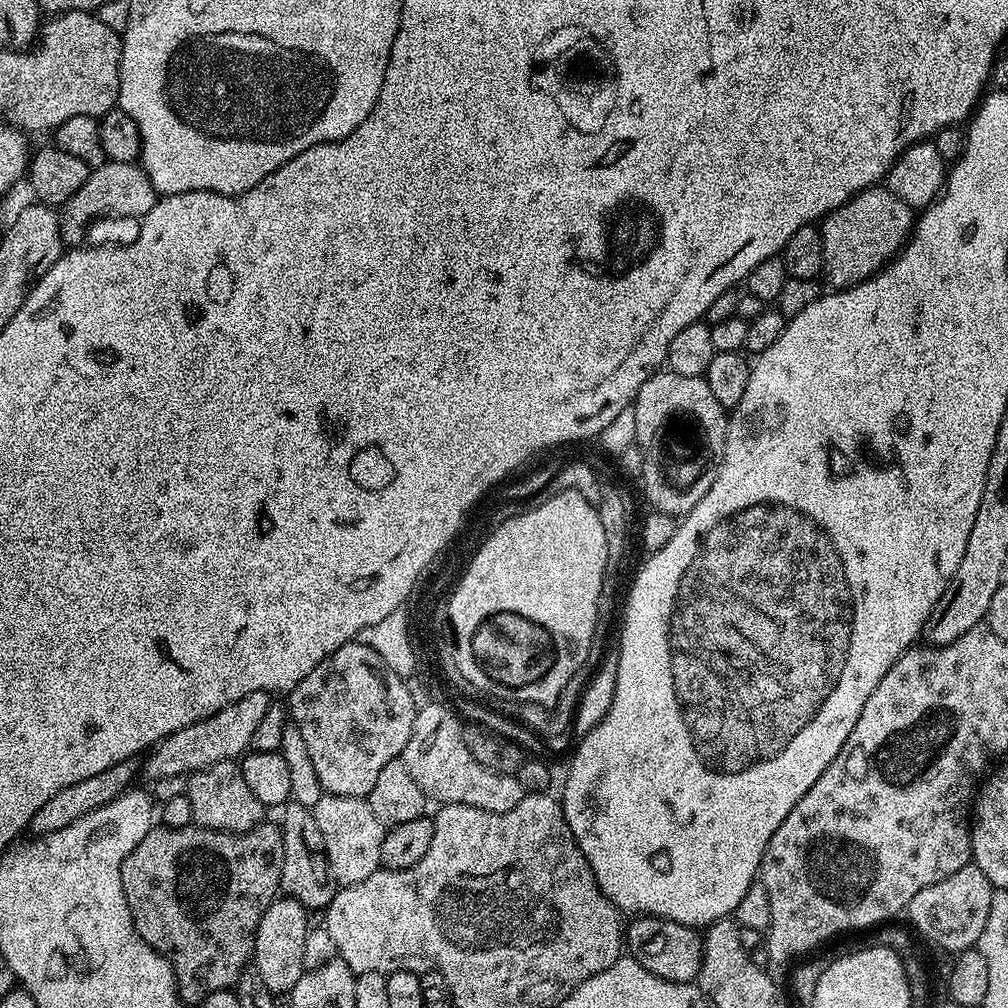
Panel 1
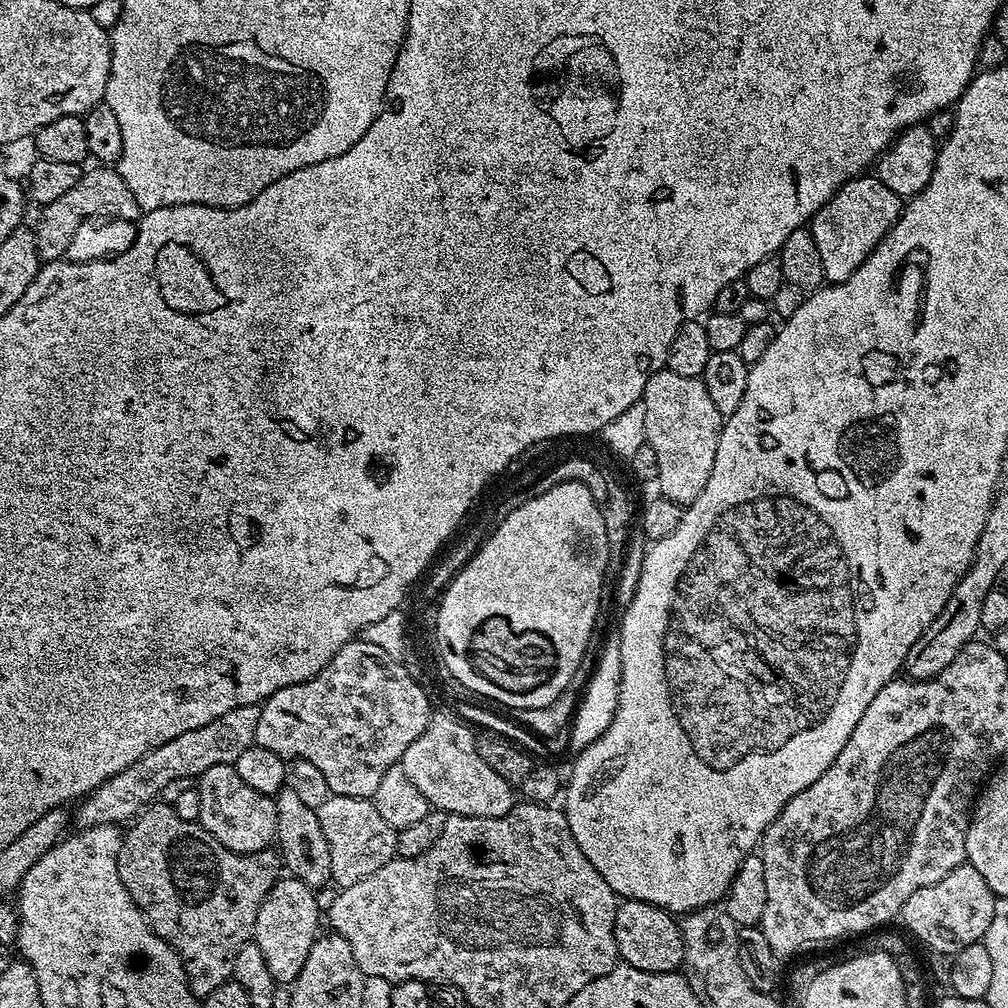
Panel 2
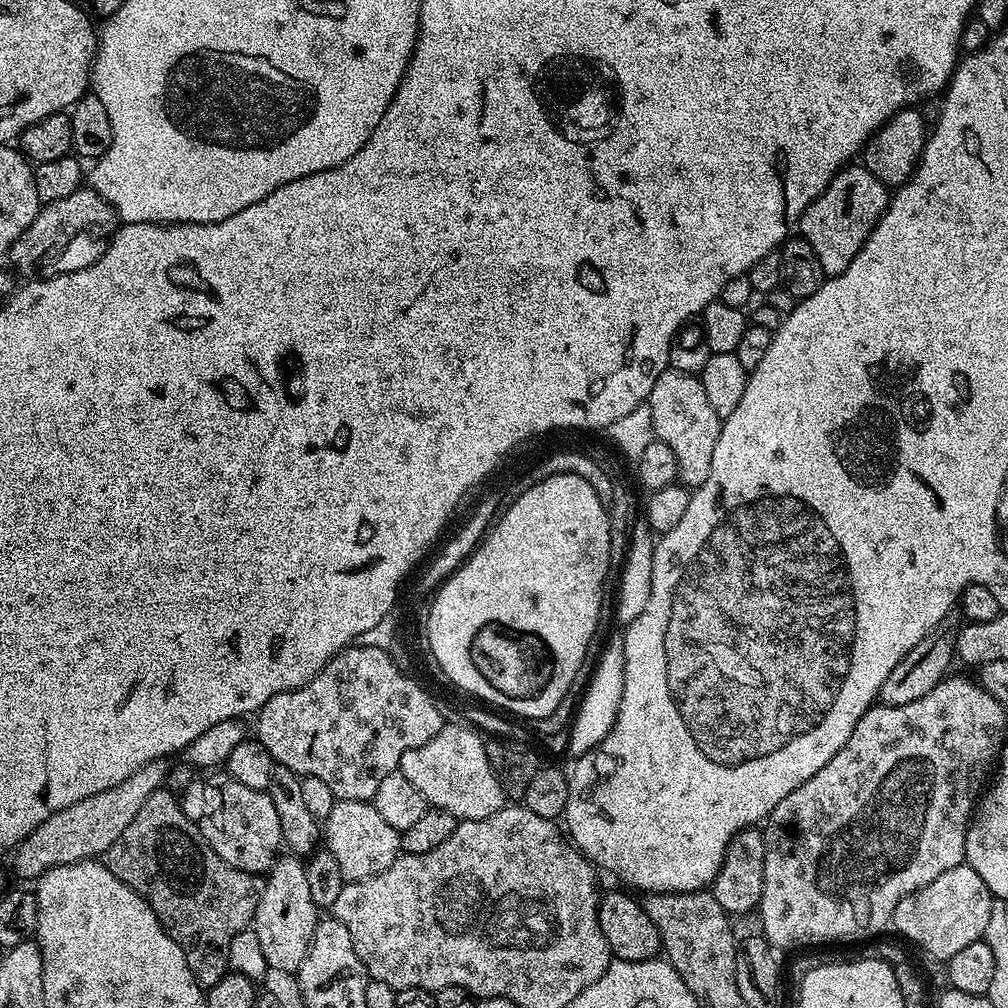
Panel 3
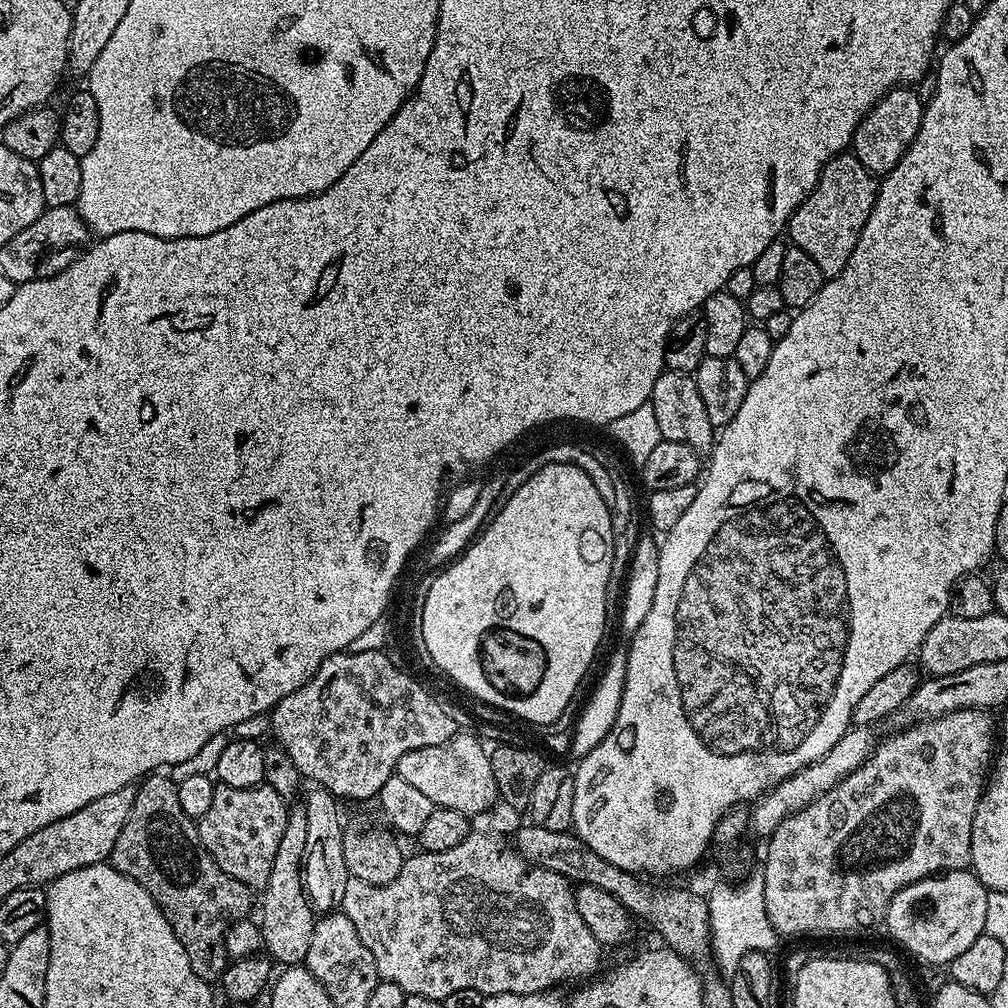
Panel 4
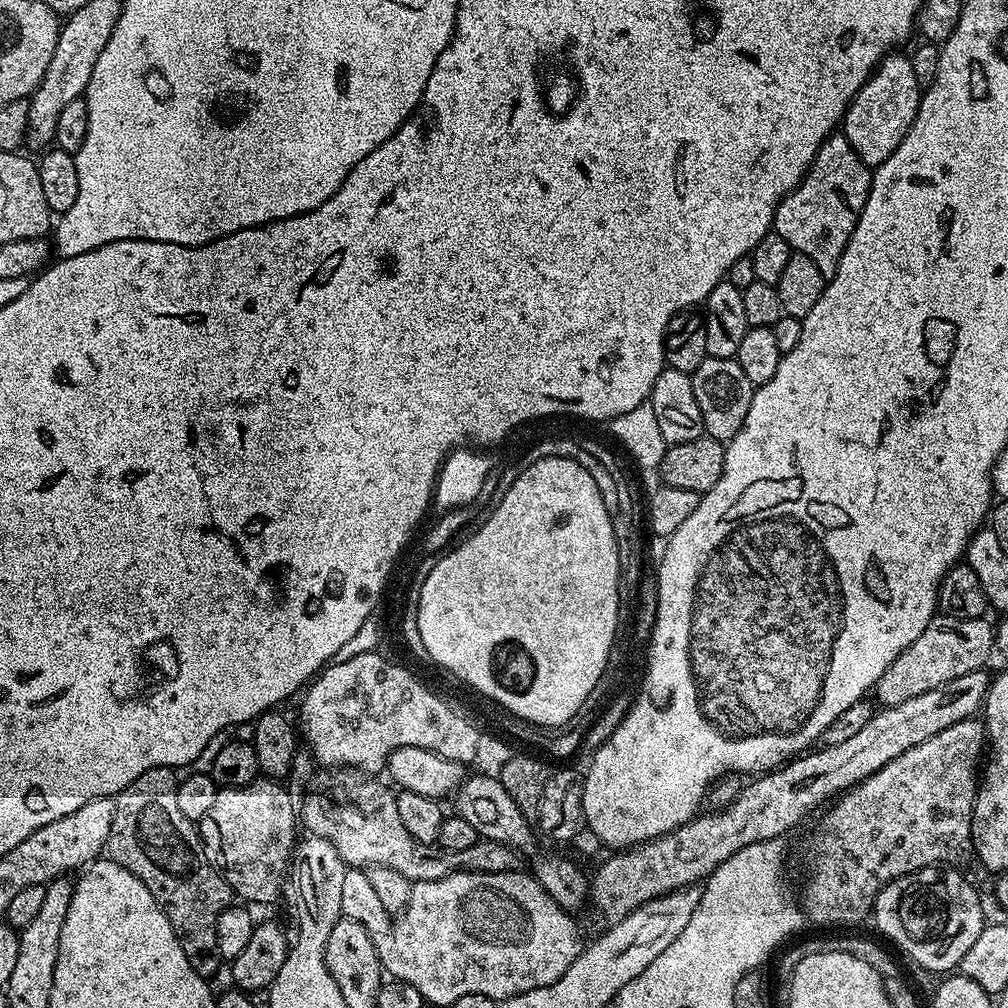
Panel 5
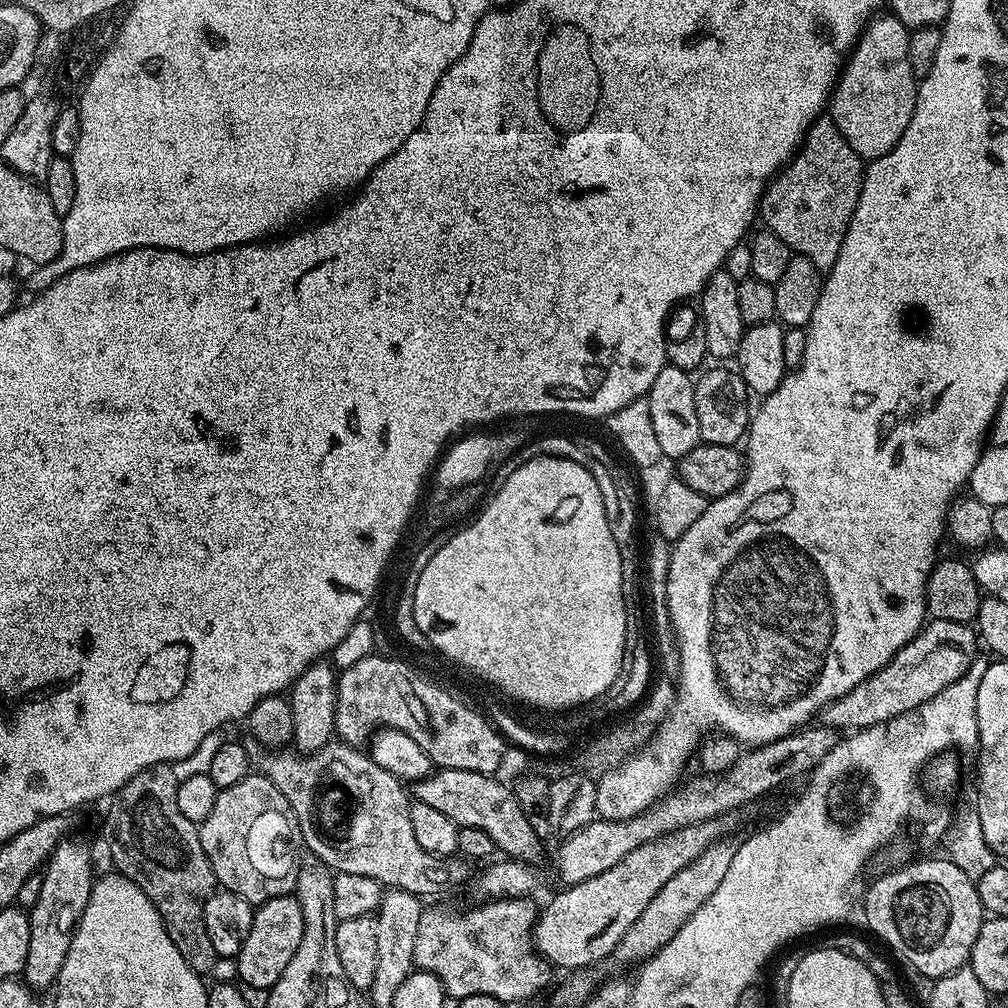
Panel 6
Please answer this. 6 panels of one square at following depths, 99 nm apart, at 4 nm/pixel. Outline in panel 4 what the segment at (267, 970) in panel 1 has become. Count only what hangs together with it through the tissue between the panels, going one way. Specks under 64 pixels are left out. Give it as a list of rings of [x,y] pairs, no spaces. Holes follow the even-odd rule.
[[[304,806],[293,807],[288,813],[286,830],[274,856],[274,867],[270,870],[270,882],[262,890],[264,901],[259,901],[258,923],[262,937],[262,948],[277,965],[300,966],[304,964],[310,950],[310,938],[314,934],[317,917],[308,895],[304,893],[303,858],[306,850],[306,810]]]

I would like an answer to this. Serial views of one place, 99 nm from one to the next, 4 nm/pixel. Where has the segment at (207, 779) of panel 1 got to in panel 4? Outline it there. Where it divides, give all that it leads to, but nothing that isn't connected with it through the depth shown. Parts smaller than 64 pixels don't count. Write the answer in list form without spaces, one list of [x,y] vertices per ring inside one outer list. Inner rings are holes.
[[[217,786],[214,790],[214,803],[210,810],[198,822],[200,841],[206,851],[212,855],[214,862],[230,878],[238,878],[245,886],[253,890],[263,890],[270,882],[270,870],[274,867],[274,856],[278,854],[278,844],[282,842],[282,832],[286,830],[288,813],[290,811],[285,797],[278,794],[278,790],[261,786],[259,788],[226,788]]]

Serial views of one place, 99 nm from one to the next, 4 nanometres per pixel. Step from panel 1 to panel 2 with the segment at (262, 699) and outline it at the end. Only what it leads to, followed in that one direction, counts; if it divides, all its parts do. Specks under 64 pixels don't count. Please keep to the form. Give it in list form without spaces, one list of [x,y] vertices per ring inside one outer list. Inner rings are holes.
[[[260,704],[238,706],[238,710],[230,710],[230,714],[222,714],[222,718],[214,718],[214,722],[206,722],[206,726],[198,726],[198,730],[186,730],[186,734],[178,734],[178,738],[170,738],[170,742],[162,742],[154,750],[150,750],[138,762],[126,766],[114,778],[102,782],[87,796],[79,801],[80,809],[74,812],[74,820],[80,828],[93,828],[99,824],[123,825],[140,815],[149,804],[159,797],[162,786],[174,782],[174,778],[199,778],[210,766],[235,764],[236,759],[251,744],[256,743]]]

